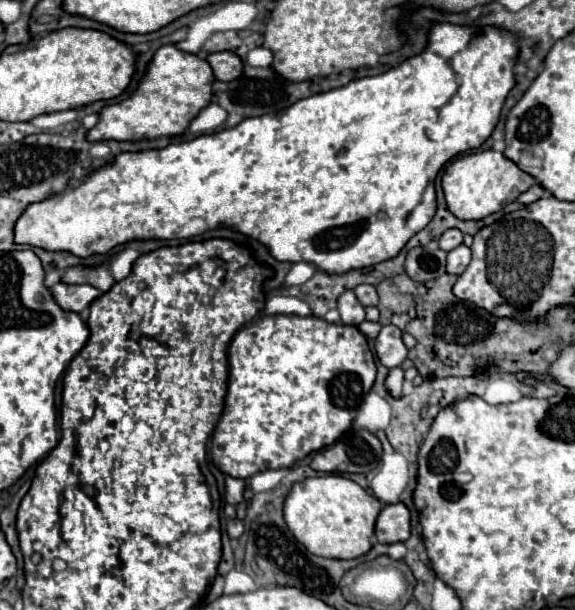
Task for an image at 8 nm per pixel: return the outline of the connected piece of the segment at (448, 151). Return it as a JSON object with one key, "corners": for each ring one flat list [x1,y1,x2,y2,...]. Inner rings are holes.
{"corners":[[434,23,428,31,428,45,420,55,414,55,402,61,398,67,380,73,376,77,362,77,354,79,344,87,330,89,326,93,318,93,306,99,296,101,288,109,278,113,266,113,262,117,250,117,238,123,232,129,224,129,212,135,202,135,192,141,174,143,164,149,150,149,138,153,122,153,114,159,112,165,106,165,94,171,78,189,62,195,52,195,42,203,30,205,16,223,16,243,26,243,32,247,42,247,48,251,70,251,78,257,90,257,94,253,106,255,120,243,132,239,190,239,204,231,216,227,230,227,236,229,260,243,264,243,274,259,300,263,308,261,314,263,320,271,330,273,346,273,358,267,370,267,380,261,392,259,400,253,400,249,408,243,408,239,424,229,436,213,436,189,434,181,438,171,456,155,466,153,470,149,478,149,494,131,500,109,506,101,508,91,516,85,514,67,518,63,518,37,502,27,474,27,474,25,452,25,452,23]]}

